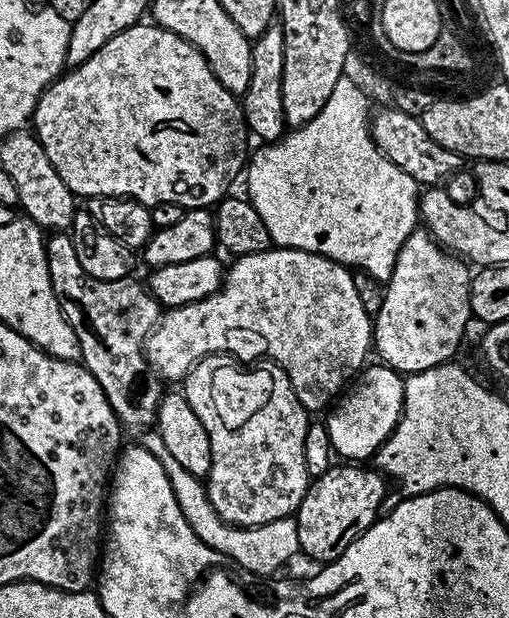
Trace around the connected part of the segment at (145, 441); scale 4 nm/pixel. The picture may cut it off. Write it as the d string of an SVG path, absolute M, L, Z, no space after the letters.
M146 431L141 434L140 443L156 459L160 459L160 467L168 475L168 483L172 483L172 491L176 495L176 503L180 511L184 511L184 519L188 519L188 527L196 531L196 535L208 547L219 551L231 551L230 549L246 549L246 562L244 568L251 575L274 575L281 565L286 565L294 556L299 556L298 548L298 523L293 516L284 519L272 519L263 525L244 527L243 525L229 525L212 507L206 497L206 486L199 478L192 476L164 447L164 439L156 431Z

